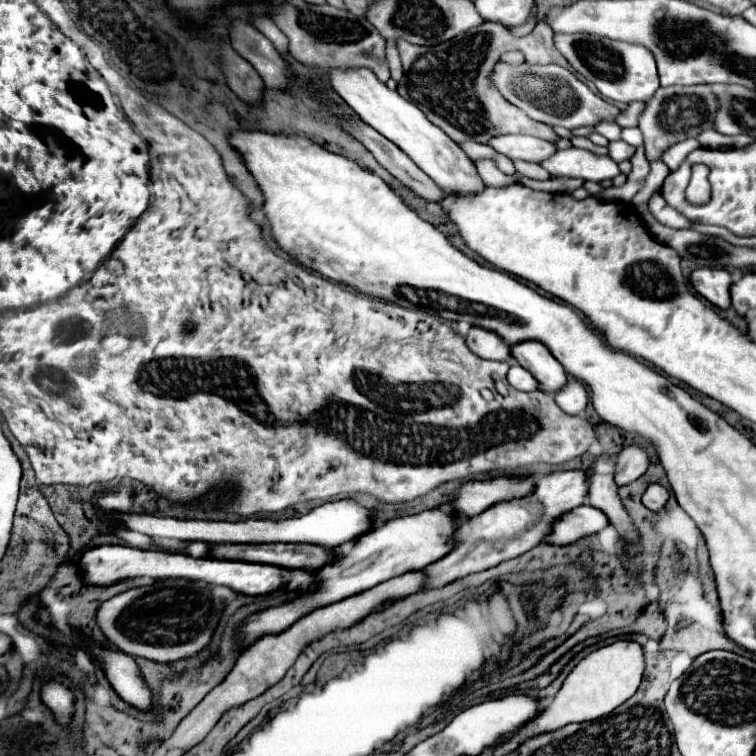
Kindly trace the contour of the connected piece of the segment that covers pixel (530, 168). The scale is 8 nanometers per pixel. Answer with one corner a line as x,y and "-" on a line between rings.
515,161
515,169
517,169
521,175
529,177
529,179
539,179
539,181
543,181
543,179
549,179
549,177
551,177
551,175
549,175
541,165
537,165
537,163

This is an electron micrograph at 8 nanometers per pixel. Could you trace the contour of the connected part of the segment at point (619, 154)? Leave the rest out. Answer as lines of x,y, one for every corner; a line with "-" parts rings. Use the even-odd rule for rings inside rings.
613,141
613,143
609,143
609,157
615,163
621,163
621,161
629,159
633,153
635,153
635,147
627,145
625,141

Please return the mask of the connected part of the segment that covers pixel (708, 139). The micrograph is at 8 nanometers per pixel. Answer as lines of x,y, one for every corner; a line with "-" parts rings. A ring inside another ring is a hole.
713,129
701,131
697,135
697,141
701,147
705,149
733,149
733,147
747,147
749,143
753,143
755,139
751,139
749,135
737,135
737,137
727,137
727,135
719,135

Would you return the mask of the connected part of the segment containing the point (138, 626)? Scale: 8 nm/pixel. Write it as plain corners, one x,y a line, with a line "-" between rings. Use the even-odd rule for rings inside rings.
163,579
111,597
97,609
97,625
105,639
133,657
173,663
203,651
219,625
225,601
199,581

